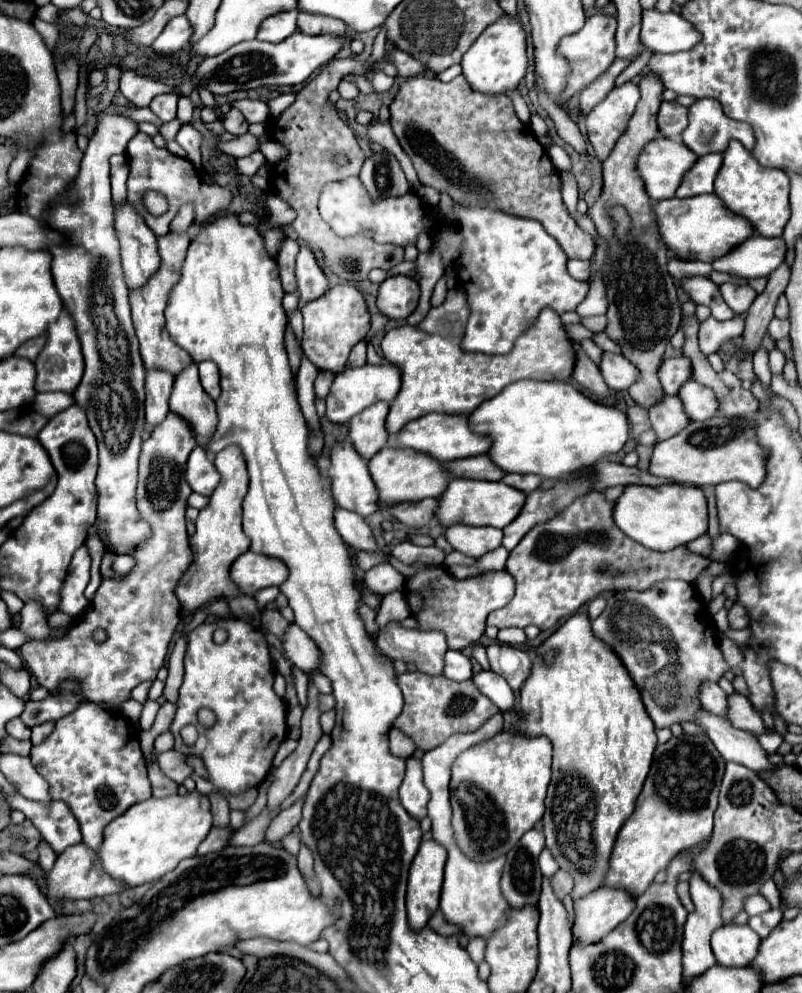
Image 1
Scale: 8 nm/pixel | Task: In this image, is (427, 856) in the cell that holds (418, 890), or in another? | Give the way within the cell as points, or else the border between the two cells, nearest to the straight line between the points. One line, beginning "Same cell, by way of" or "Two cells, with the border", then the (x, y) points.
Same cell, by way of (417, 887)

